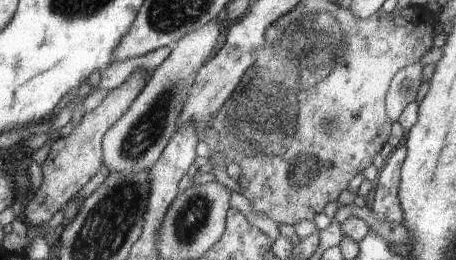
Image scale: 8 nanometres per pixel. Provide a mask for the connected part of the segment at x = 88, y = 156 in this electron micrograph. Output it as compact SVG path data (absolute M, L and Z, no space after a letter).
M136 71L121 87L110 91L97 108L86 113L79 125L66 137L52 143L49 154L42 164L44 183L34 193L32 201L25 209L25 222L29 227L45 227L48 221L63 209L66 203L73 200L80 193L80 189L104 167L103 145L106 133L125 117L134 101L137 101L146 88L149 77L150 73L146 71Z

